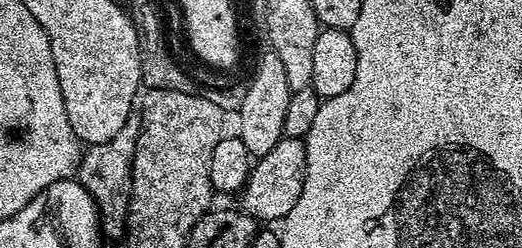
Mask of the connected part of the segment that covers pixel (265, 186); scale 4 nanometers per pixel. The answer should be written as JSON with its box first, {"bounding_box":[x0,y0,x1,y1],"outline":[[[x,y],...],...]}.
{"bounding_box":[239,137,307,223],"outline":[[[282,137],[267,155],[258,157],[252,162],[245,188],[239,197],[244,212],[256,217],[261,223],[280,222],[289,214],[291,207],[299,203],[299,195],[303,191],[305,182],[306,167],[307,151],[304,140],[299,137]]]}

